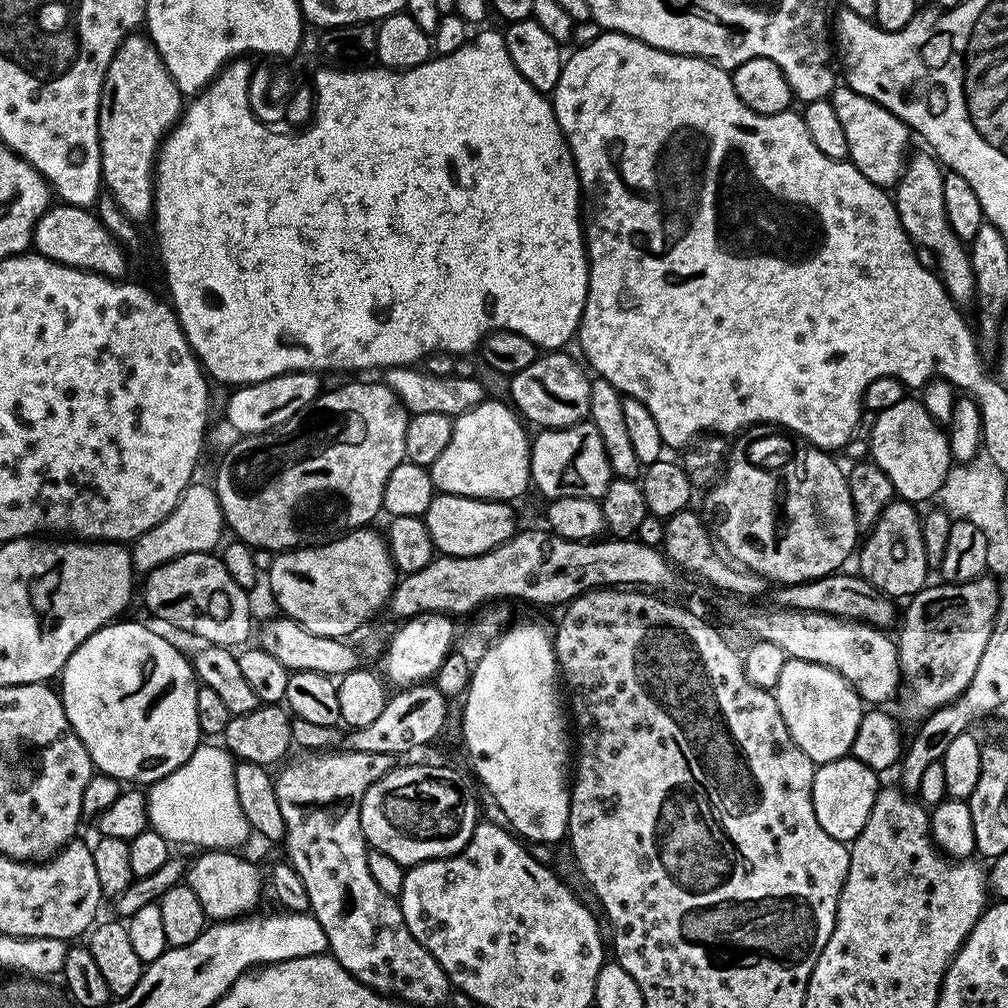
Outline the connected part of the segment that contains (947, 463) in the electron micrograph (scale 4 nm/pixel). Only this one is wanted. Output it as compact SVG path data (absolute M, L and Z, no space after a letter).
M905 398L898 406L890 406L890 410L875 413L876 421L870 429L870 456L877 466L884 471L886 478L894 482L896 496L909 502L921 502L937 495L943 480L951 471L954 461L950 454L947 431L926 410L919 399Z

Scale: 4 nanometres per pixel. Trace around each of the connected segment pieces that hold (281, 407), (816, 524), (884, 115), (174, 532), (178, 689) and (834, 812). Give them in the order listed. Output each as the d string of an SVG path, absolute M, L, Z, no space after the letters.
M287 372L257 384L245 384L237 387L228 400L228 424L236 434L257 436L269 432L271 428L282 426L298 410L313 404L322 391L321 377L315 372Z
M758 424L741 431L730 448L730 459L721 479L707 489L703 515L719 547L739 567L757 572L777 585L801 584L831 576L858 548L858 529L845 469L831 460L827 451L801 442L793 433L774 424Z
M837 83L830 99L834 106L834 114L838 117L838 123L842 126L842 131L846 133L848 160L851 164L863 176L870 178L870 182L874 182L882 189L888 190L899 184L904 174L904 165L910 159L908 125L903 124L893 112L886 110L886 106L858 94L853 88L848 87L847 83Z
M193 482L182 493L174 510L170 510L170 514L166 514L166 518L162 518L158 526L146 530L134 541L130 548L132 563L139 571L141 568L141 573L147 574L174 558L182 558L182 554L212 552L215 544L221 543L220 535L223 532L226 532L224 511L219 498L216 497L215 487L211 483Z
M123 620L104 625L70 654L58 677L58 691L66 718L86 746L93 765L115 780L151 786L178 770L202 743L196 697L198 681L189 657L184 657L166 637L144 624Z
M850 754L817 767L812 783L814 814L818 814L818 823L822 825L822 830L826 830L826 834L830 834L830 838L845 842L855 840L862 826L866 826L870 810L874 810L874 798L882 787L881 781L876 780L879 780L878 773L870 770L870 766L862 766L862 762Z

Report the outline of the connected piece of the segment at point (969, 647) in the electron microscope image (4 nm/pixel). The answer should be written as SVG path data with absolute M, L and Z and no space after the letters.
M991 575L961 584L939 583L926 586L911 597L899 621L900 674L920 714L944 708L970 686L974 670L978 670L978 662L982 662L982 650L986 650L986 642L990 642L1000 605L1000 586Z

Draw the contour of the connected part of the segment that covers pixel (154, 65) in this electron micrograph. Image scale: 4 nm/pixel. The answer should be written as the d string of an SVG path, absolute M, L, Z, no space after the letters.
M144 34L124 37L110 66L100 95L100 174L103 187L137 222L151 221L156 155L185 107L185 97L166 70L158 50Z

